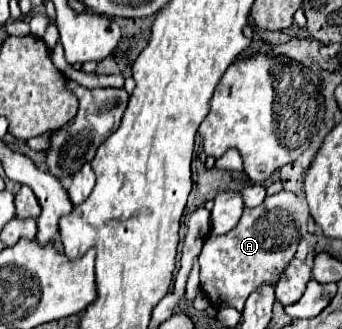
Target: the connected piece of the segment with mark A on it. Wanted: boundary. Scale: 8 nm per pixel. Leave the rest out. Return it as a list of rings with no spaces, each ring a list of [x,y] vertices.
[[[280,191],[280,193],[272,195],[272,197],[266,197],[264,203],[254,207],[254,209],[244,207],[242,217],[240,217],[238,225],[232,231],[222,233],[222,235],[210,235],[208,241],[204,243],[204,249],[202,249],[202,253],[198,257],[198,263],[200,263],[200,289],[204,291],[204,295],[212,301],[212,305],[216,309],[234,307],[234,309],[242,311],[244,301],[248,299],[250,293],[260,289],[264,283],[278,283],[284,269],[288,267],[288,263],[296,255],[298,241],[300,241],[300,229],[298,229],[296,195],[294,193]]]

